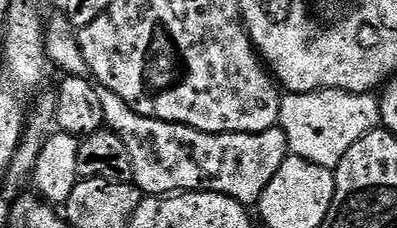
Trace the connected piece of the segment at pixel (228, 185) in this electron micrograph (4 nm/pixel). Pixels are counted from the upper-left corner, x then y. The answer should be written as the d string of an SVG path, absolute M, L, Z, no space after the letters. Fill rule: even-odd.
M100 88L101 107L105 110L106 128L113 130L129 147L129 156L133 159L134 184L139 186L143 195L171 195L176 191L202 191L220 193L234 201L244 203L258 202L278 168L289 156L287 136L276 127L260 133L203 133L188 125L174 125L172 121L158 121L141 115L113 91Z

